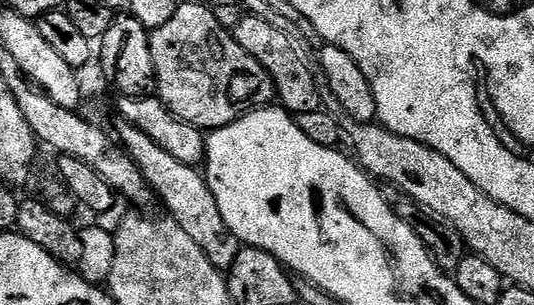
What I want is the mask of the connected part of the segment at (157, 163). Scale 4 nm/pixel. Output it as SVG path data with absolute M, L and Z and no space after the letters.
M126 122L120 125L118 143L141 170L146 187L152 188L163 199L163 204L167 207L166 215L175 220L177 226L181 226L181 230L185 230L185 234L189 234L189 238L197 242L197 246L201 246L205 258L209 258L215 268L226 274L233 266L233 258L237 258L241 245L238 238L225 226L225 218L221 218L217 198L213 198L209 190L206 175L199 168L190 168L185 166L185 162L177 162L173 154L161 150L161 146L157 146L157 142L153 142L153 138L149 138L147 134L141 134L137 126Z

